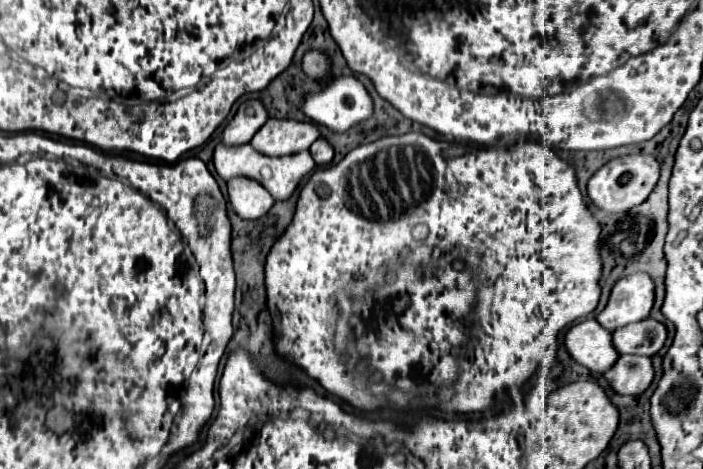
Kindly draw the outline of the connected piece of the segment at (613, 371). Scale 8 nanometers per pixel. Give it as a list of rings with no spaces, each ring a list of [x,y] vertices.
[[[620,355],[604,377],[618,395],[640,395],[652,383],[654,369],[650,357]]]

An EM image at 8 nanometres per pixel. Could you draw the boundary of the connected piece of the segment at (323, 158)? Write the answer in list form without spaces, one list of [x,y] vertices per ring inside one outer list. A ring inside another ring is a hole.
[[[322,137],[314,141],[314,145],[310,147],[310,153],[312,153],[312,159],[316,161],[316,165],[328,165],[332,161],[332,157],[334,157],[332,147]]]

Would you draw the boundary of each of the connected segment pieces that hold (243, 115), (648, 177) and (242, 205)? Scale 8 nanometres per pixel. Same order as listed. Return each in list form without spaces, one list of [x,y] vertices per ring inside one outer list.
[[[252,99],[246,105],[242,103],[240,109],[236,111],[236,115],[224,127],[222,143],[228,147],[250,143],[250,139],[266,123],[266,119],[268,119],[268,113],[260,101]]]
[[[622,155],[608,161],[602,169],[598,169],[588,181],[588,197],[592,203],[606,213],[626,213],[632,207],[644,203],[654,189],[660,175],[660,165],[652,155]]]
[[[242,177],[228,183],[228,197],[234,213],[244,221],[260,219],[274,205],[274,199],[270,193],[266,193],[266,189],[262,189],[262,185],[256,181],[246,181]]]

